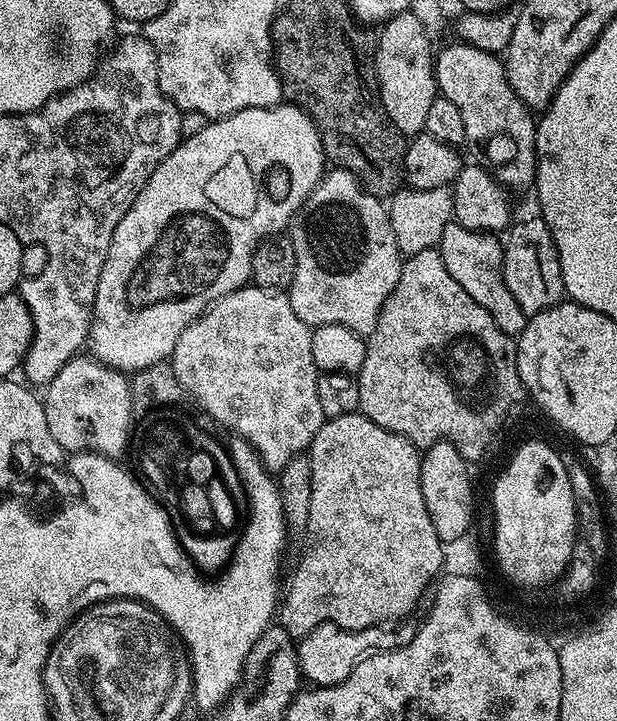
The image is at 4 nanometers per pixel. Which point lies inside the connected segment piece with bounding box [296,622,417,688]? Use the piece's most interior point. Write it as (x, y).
(328, 655)

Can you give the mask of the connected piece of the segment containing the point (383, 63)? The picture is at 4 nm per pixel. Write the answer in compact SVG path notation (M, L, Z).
M412 10L400 12L387 21L379 29L381 32L380 36L378 32L374 53L382 106L386 110L388 121L408 138L424 132L430 102L434 102L438 95L434 48L432 50L423 22L414 13Z

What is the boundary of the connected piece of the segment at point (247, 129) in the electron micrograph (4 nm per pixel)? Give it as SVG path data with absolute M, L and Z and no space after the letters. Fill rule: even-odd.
M281 102L273 104L270 108L243 108L240 112L205 123L203 130L198 134L181 139L177 148L158 165L147 180L143 181L142 187L131 197L132 208L130 206L124 208L124 216L114 230L112 245L106 262L102 266L102 274L98 278L98 290L92 311L92 326L88 330L87 343L90 348L92 344L91 355L101 364L118 368L125 374L135 374L141 368L167 361L172 355L182 330L186 330L191 320L197 320L217 300L221 300L226 294L238 291L251 281L252 252L256 245L262 240L283 233L280 231L284 227L285 231L295 221L298 213L307 205L308 196L315 190L326 171L324 149L320 147L320 132L307 111L299 103L296 104Z

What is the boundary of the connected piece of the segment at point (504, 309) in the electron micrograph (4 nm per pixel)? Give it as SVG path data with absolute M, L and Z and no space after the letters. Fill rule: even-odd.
M449 222L440 239L438 251L454 282L458 282L458 286L462 286L462 290L466 290L466 294L470 294L470 298L478 302L478 306L492 315L494 322L498 322L498 330L519 338L529 317L525 316L518 302L514 302L514 294L510 294L504 281L504 250L501 241L495 235L475 232L461 224Z

